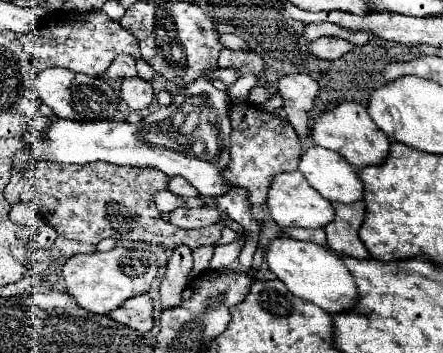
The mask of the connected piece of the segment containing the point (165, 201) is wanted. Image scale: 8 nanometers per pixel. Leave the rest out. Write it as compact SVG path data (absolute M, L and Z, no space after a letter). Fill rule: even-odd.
M161 191L155 195L155 205L159 211L163 213L171 213L179 207L199 207L203 205L203 201L199 201L201 197L195 197L195 199L187 199L187 197L181 197L181 195L175 195L171 191Z

